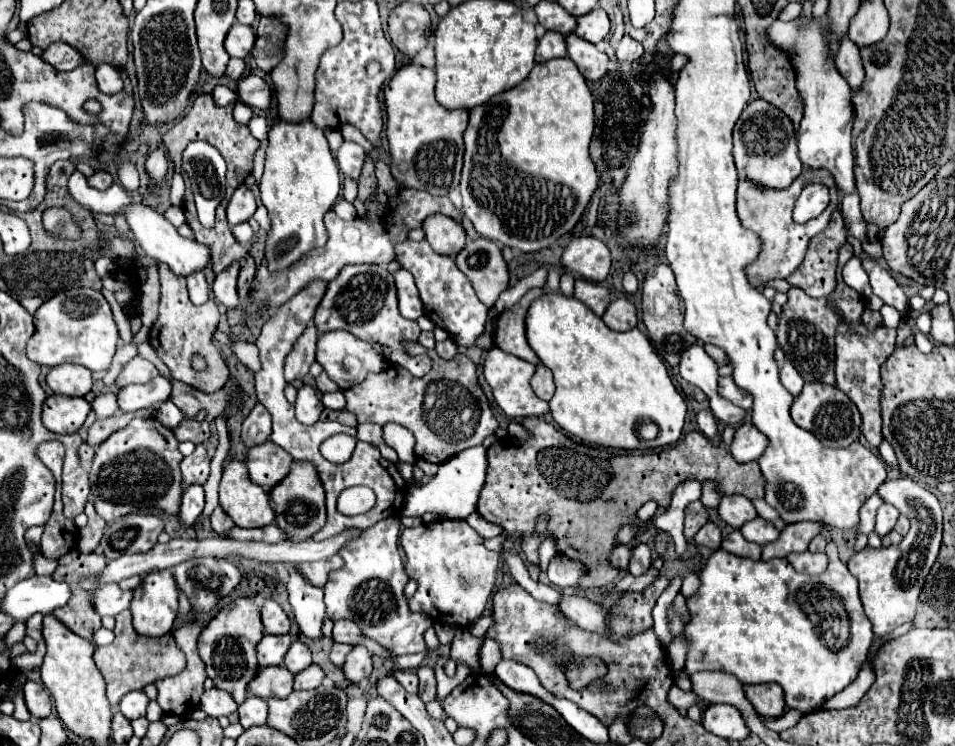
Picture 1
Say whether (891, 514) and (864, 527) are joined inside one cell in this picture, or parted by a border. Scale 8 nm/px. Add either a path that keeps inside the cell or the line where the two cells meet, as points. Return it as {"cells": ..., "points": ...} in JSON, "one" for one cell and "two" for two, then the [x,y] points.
{"cells":"two","points":[[874,532],[874,528],[876,525],[876,514],[879,510],[879,507],[884,502]]}

